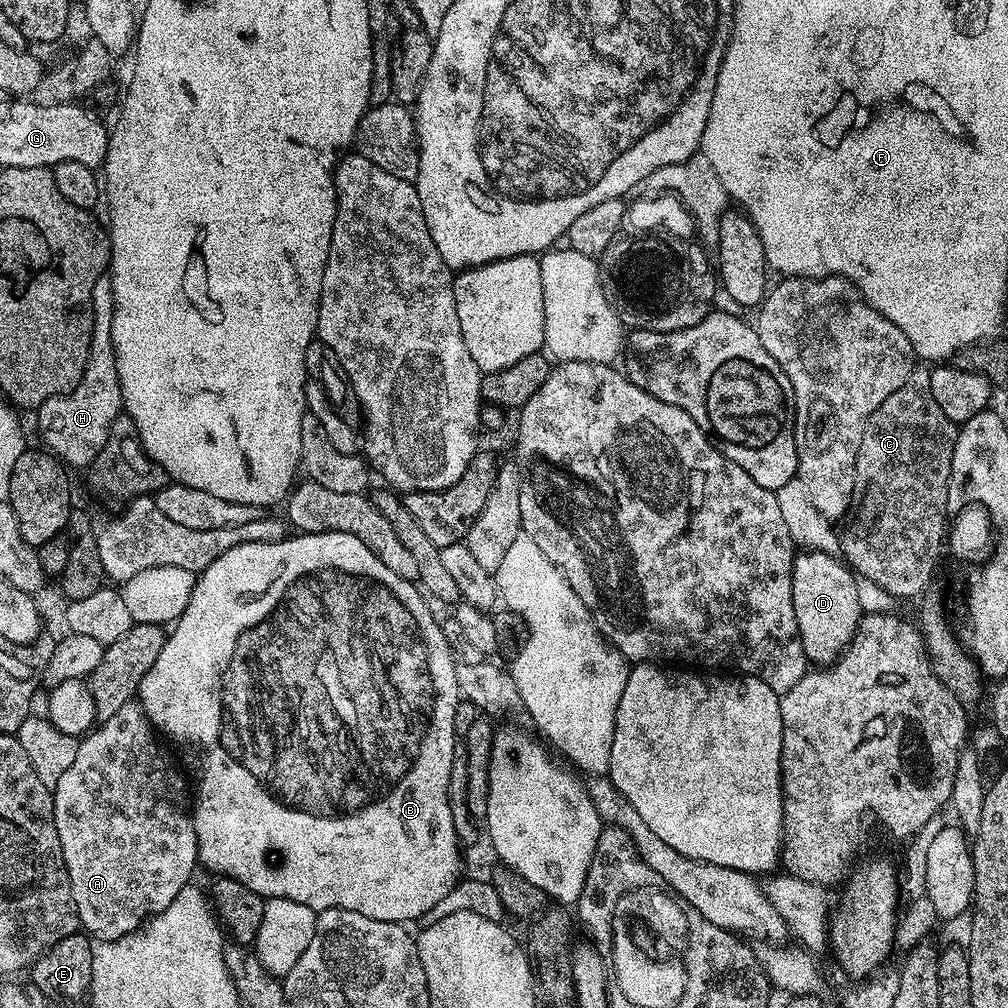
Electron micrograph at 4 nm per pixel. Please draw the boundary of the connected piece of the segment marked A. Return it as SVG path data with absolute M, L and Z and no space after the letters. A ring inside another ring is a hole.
M133 702L122 706L122 710L110 718L106 718L99 726L93 727L78 743L78 754L74 754L74 762L69 766L62 778L58 778L55 788L52 789L54 802L54 822L58 830L58 842L62 846L62 858L66 862L66 870L70 874L70 890L74 894L74 906L78 910L80 927L89 937L97 941L117 940L128 936L131 932L144 927L152 917L166 910L174 898L178 898L178 890L187 884L193 883L196 868L198 869L198 842L190 811L190 788L184 785L184 776L176 769L176 764L164 753L158 735L148 716L139 703Z

